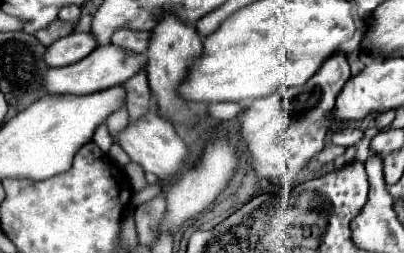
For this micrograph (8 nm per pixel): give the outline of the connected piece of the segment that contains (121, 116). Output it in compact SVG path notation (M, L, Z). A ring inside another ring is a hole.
M123 105L115 113L111 113L111 117L107 119L107 127L109 127L111 137L115 137L115 131L119 131L119 127L125 127L125 125L127 125L127 109Z

